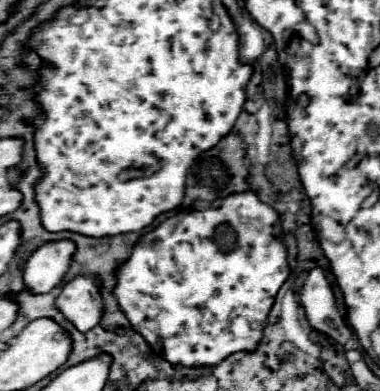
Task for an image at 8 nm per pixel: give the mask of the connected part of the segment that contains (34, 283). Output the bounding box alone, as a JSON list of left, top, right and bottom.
[25,239,77,293]

